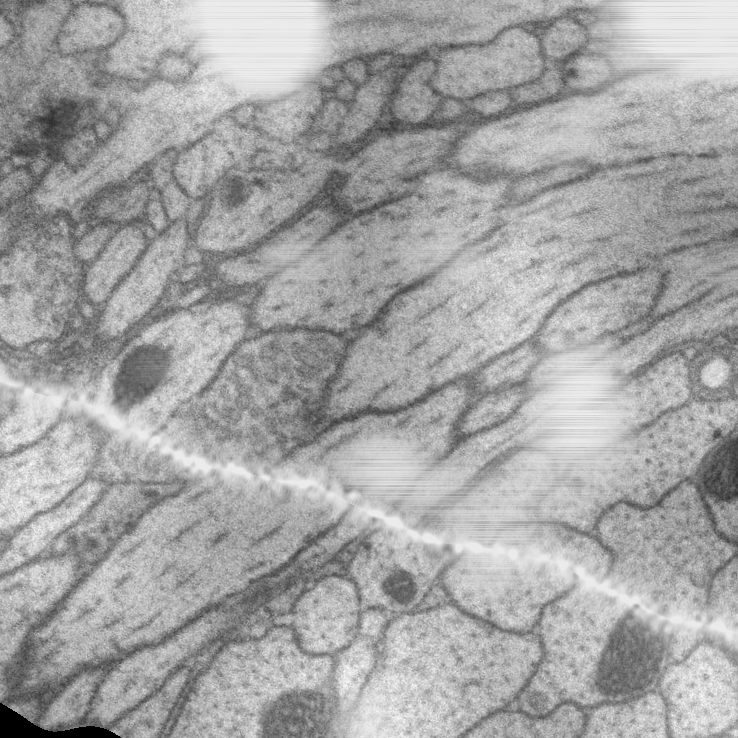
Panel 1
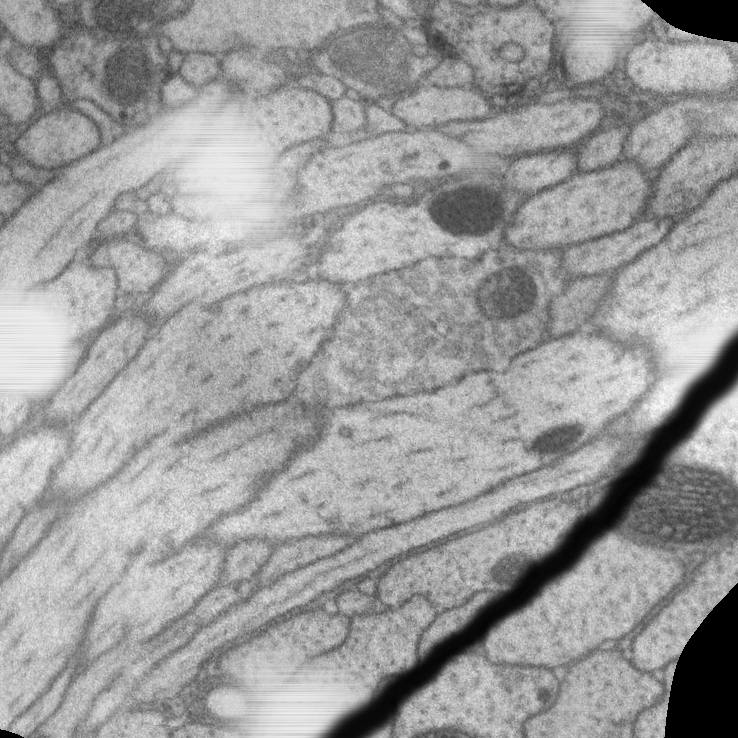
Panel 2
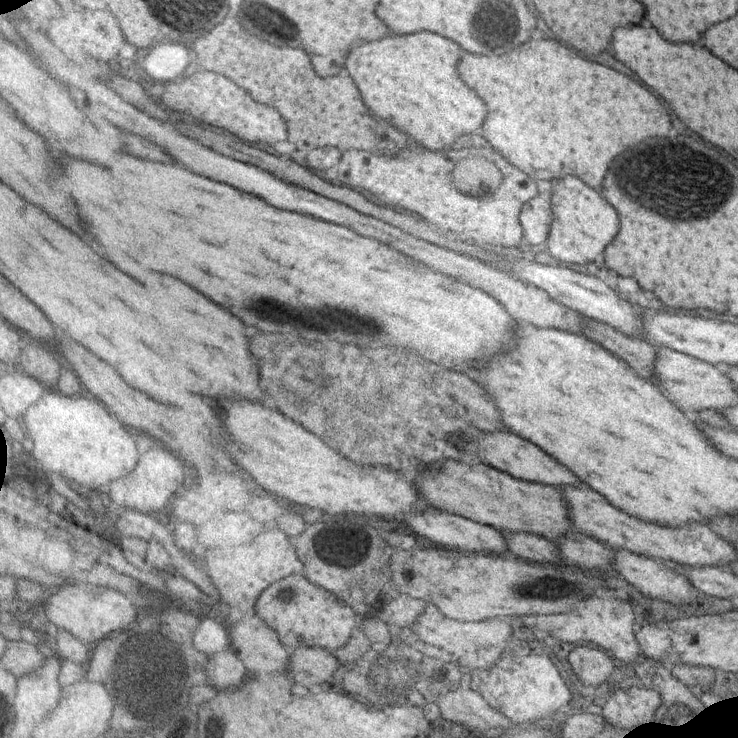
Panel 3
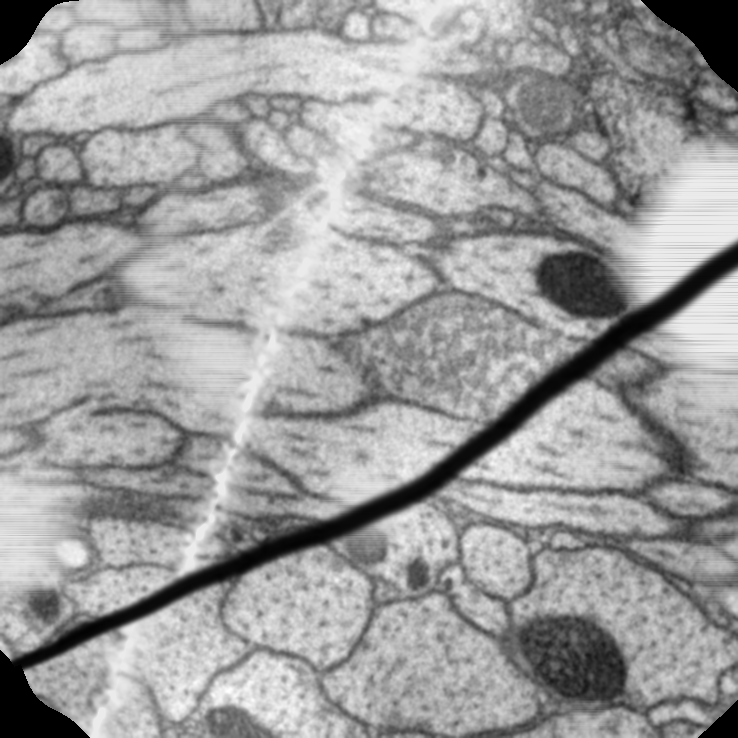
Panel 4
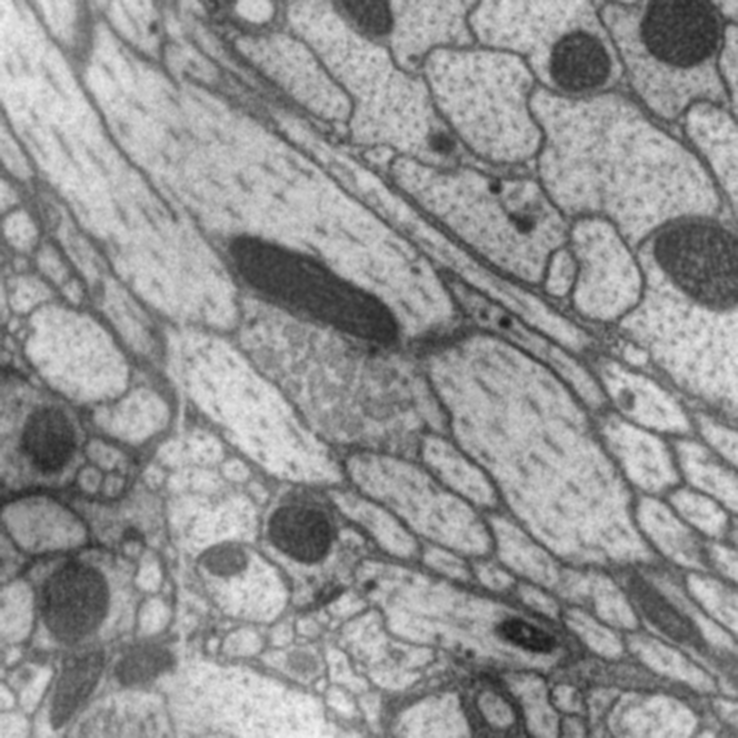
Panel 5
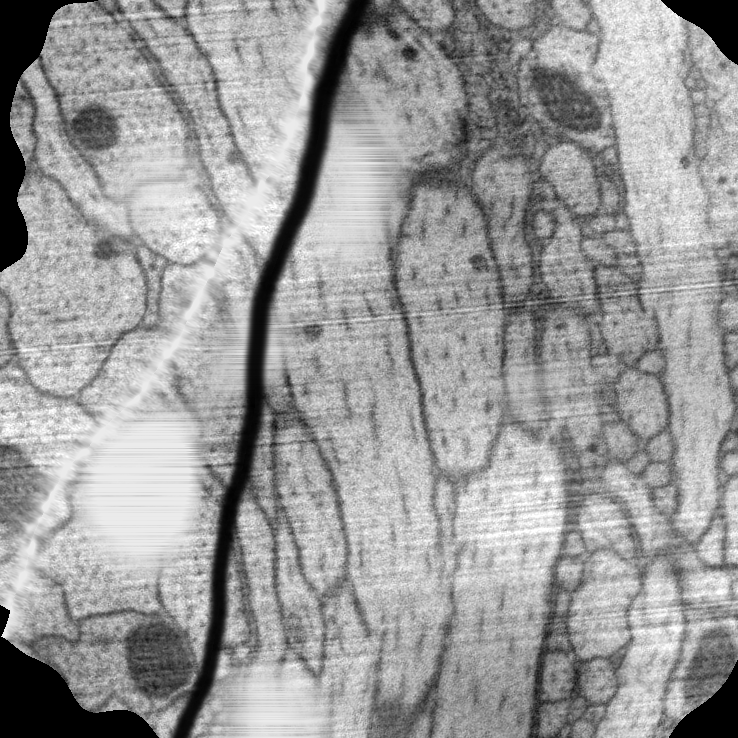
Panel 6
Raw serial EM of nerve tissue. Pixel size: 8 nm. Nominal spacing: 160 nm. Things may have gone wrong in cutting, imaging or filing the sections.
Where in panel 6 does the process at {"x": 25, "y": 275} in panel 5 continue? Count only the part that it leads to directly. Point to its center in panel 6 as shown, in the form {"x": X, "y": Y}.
{"x": 599, "y": 681}

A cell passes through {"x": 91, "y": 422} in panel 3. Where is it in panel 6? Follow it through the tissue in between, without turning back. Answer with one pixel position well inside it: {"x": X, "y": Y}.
{"x": 600, "y": 628}

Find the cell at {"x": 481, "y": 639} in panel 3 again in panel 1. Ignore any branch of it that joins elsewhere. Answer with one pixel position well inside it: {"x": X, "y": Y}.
{"x": 117, "y": 256}

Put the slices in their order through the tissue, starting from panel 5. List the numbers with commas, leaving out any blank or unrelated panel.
5, 3, 2, 4, 1, 6

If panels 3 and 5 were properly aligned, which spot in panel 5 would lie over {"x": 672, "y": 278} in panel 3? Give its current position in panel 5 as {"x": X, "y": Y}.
{"x": 685, "y": 368}

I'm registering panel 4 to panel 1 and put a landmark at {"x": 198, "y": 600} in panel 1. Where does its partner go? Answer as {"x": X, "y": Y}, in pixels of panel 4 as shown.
{"x": 609, "y": 485}

